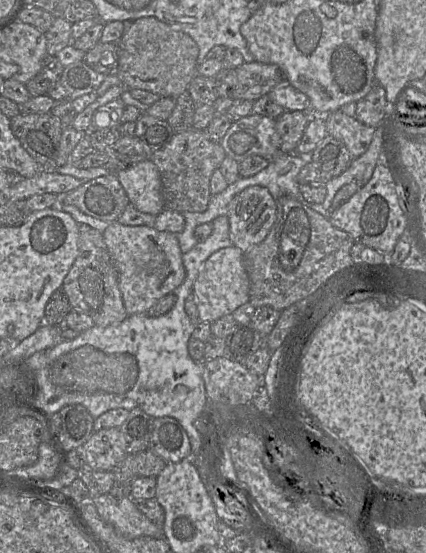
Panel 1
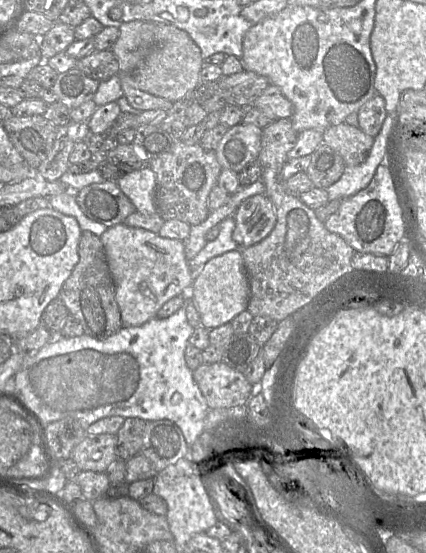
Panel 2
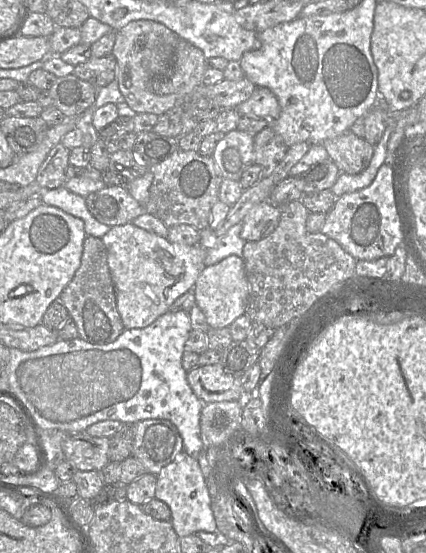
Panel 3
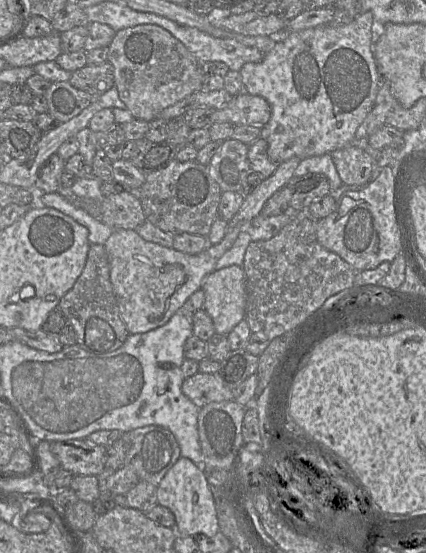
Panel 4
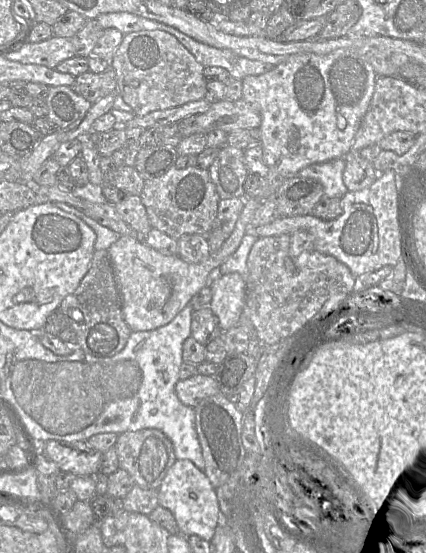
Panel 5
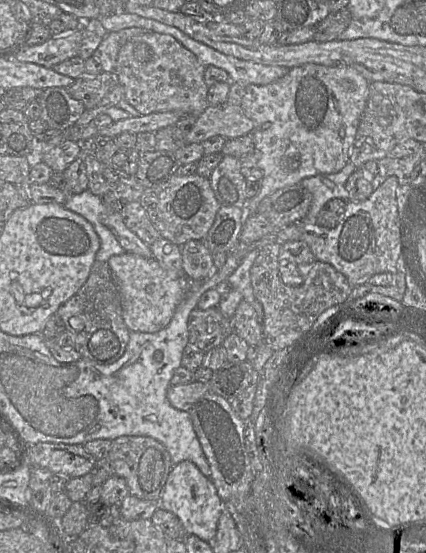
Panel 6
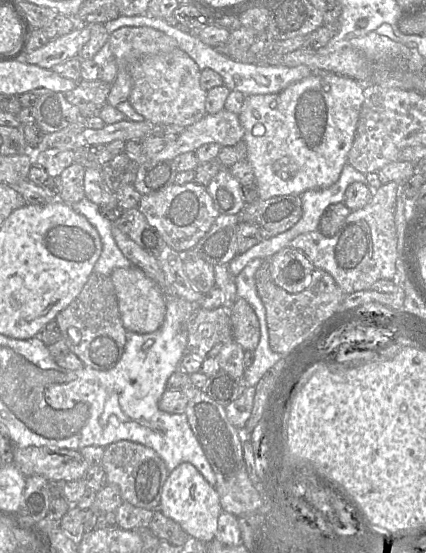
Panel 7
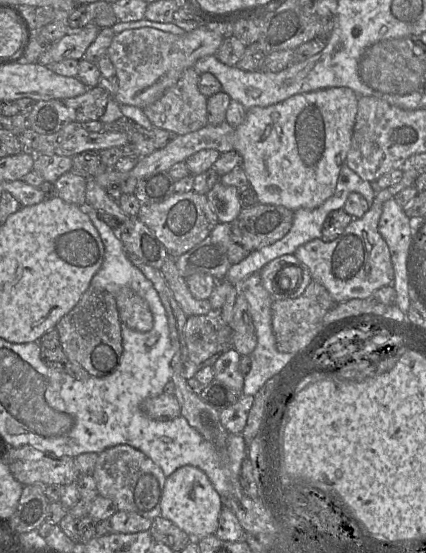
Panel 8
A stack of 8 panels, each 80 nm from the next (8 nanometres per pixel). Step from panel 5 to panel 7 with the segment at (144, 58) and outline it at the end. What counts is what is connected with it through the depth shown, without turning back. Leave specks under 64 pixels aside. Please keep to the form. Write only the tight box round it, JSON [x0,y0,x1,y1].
[128,47,207,128]

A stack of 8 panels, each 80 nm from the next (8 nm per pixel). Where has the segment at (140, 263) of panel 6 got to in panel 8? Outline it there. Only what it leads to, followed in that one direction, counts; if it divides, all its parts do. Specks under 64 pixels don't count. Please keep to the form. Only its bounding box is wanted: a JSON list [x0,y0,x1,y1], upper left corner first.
[115,288,153,333]

